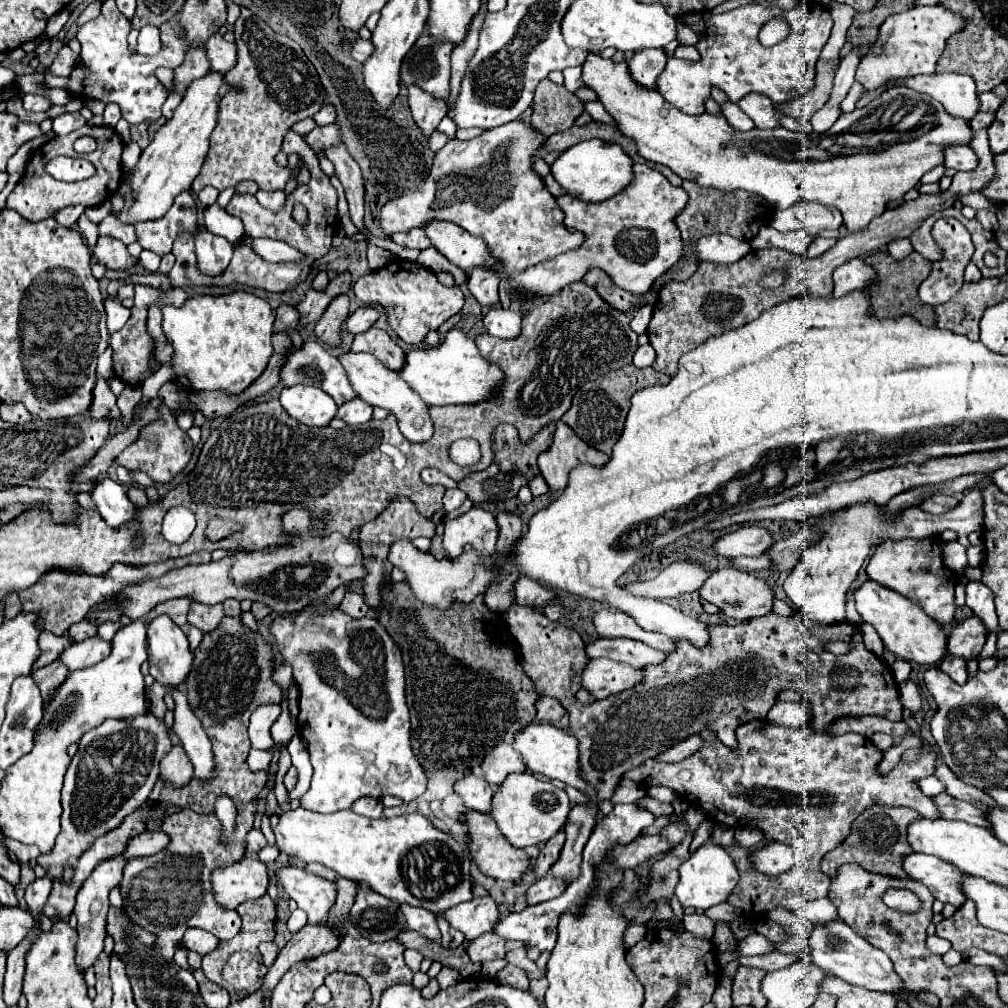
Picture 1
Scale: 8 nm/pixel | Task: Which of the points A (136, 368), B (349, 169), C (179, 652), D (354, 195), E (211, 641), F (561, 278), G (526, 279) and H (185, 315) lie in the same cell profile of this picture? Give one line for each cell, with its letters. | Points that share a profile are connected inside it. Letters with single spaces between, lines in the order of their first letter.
A
B D
C
E
F G
H

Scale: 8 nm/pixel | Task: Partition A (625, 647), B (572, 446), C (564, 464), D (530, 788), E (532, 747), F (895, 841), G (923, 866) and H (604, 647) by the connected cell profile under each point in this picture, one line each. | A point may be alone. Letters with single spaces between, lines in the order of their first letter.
A H
B C
D
E
F
G

